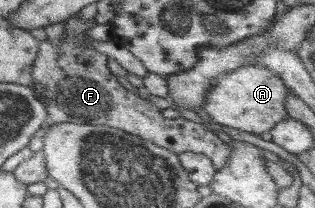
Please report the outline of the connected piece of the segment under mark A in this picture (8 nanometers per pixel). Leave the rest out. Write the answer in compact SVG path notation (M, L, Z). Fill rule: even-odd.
M254 65L240 67L210 81L210 88L203 105L203 116L246 133L258 135L266 133L288 116L285 99L289 92L286 87L282 79L278 79L272 71L264 67L254 67Z

